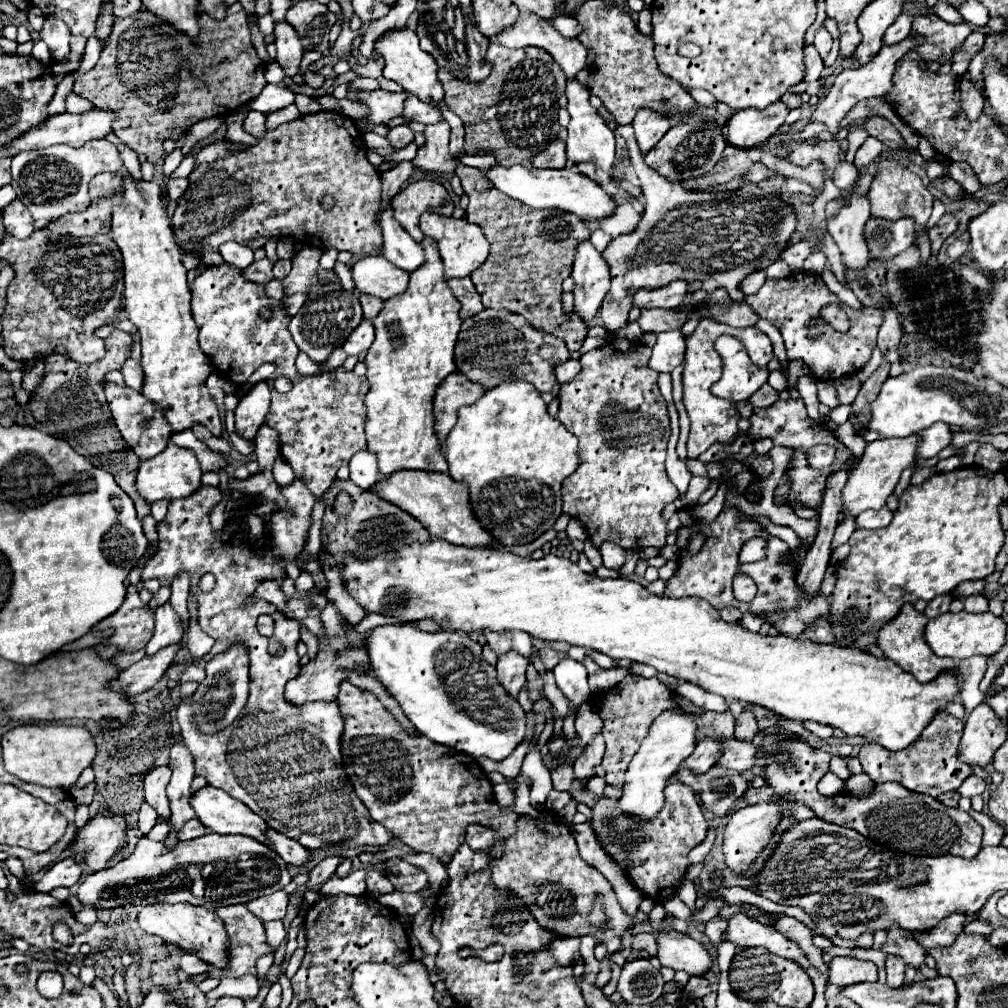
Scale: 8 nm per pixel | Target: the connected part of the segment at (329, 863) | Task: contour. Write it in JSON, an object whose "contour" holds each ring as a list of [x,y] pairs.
{"contour":[[[326,857],[324,861],[320,861],[320,863],[310,871],[308,883],[304,885],[304,891],[318,889],[322,883],[326,883],[326,881],[334,875],[334,871],[336,871],[336,867],[338,867],[340,861],[342,861],[340,857]]]}

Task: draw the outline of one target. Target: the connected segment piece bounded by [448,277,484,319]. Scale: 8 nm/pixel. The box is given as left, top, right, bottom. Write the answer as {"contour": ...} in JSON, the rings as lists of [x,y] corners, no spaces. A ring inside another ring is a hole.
{"contour":[[[466,277],[466,279],[450,279],[450,281],[448,281],[448,287],[452,289],[454,297],[456,297],[456,299],[460,301],[460,305],[462,305],[462,309],[460,309],[460,317],[462,317],[462,319],[474,317],[476,313],[480,313],[480,311],[484,309],[478,291],[476,291],[474,285],[470,283],[470,277]]]}

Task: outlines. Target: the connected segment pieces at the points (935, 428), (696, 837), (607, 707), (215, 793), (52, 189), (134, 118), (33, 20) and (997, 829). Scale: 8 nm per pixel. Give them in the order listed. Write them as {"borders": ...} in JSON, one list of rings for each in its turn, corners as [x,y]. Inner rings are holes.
{"borders":[[[[934,423],[932,427],[918,433],[920,443],[916,449],[916,459],[932,459],[952,441],[950,427],[946,423]]],[[[672,779],[664,791],[664,797],[666,803],[660,809],[660,815],[656,815],[656,819],[650,823],[626,821],[626,815],[616,811],[616,797],[602,795],[592,809],[592,829],[598,837],[598,843],[606,855],[620,859],[620,863],[628,863],[630,883],[654,903],[664,903],[676,893],[684,881],[686,869],[690,867],[688,853],[704,841],[708,831],[708,823],[696,801],[696,795],[688,785]]],[[[628,673],[622,683],[618,683],[614,689],[610,689],[602,695],[602,703],[598,705],[598,713],[604,721],[602,737],[606,741],[606,753],[602,759],[602,767],[606,769],[608,785],[612,785],[612,787],[624,785],[624,773],[628,769],[628,763],[636,755],[652,721],[662,711],[668,711],[668,709],[678,709],[678,705],[674,703],[672,691],[664,683],[660,683],[656,677],[646,679],[646,677]]],[[[208,785],[190,797],[190,805],[210,831],[220,835],[248,835],[272,847],[266,837],[266,831],[270,829],[268,823],[226,791]]],[[[90,141],[80,149],[68,147],[68,145],[56,145],[40,151],[24,151],[12,159],[12,187],[18,193],[18,199],[28,207],[32,217],[36,221],[48,219],[48,223],[60,215],[66,213],[80,213],[90,207],[90,195],[88,195],[88,183],[94,175],[104,173],[104,171],[120,171],[122,169],[122,159],[120,151],[110,143],[110,141]]],[[[246,11],[228,15],[224,21],[216,21],[210,15],[202,13],[198,21],[202,25],[202,31],[200,31],[200,43],[196,45],[184,33],[176,31],[172,25],[164,23],[156,15],[134,15],[134,17],[126,17],[126,19],[116,19],[112,35],[106,41],[106,47],[102,49],[96,67],[92,71],[84,73],[82,77],[78,77],[74,83],[76,95],[88,99],[94,107],[104,109],[104,111],[114,111],[114,89],[116,89],[120,111],[116,111],[116,121],[114,121],[112,129],[122,143],[126,143],[136,153],[146,155],[146,159],[152,163],[158,163],[164,157],[162,143],[166,139],[176,141],[194,123],[240,109],[244,103],[258,97],[258,93],[264,89],[264,85],[268,85],[264,79],[266,63],[256,55],[256,51],[250,43]],[[136,25],[148,25],[148,43],[146,45],[144,45],[144,41],[140,41],[144,37],[138,37],[138,41],[136,41],[136,35],[132,35],[130,27],[136,27]],[[196,75],[212,75],[210,87],[200,83],[196,79]]],[[[30,7],[30,9],[28,9],[28,21],[30,21],[30,29],[34,29],[34,31],[40,33],[40,27],[42,27],[42,23],[44,23],[42,11],[40,11],[38,7]]],[[[970,809],[968,813],[984,827],[982,845],[984,845],[984,847],[986,847],[986,845],[1000,845],[1002,837],[1006,835],[1004,827],[1000,827],[1000,823],[996,823],[996,821],[994,821],[990,815],[986,815],[986,813],[978,813],[978,811],[974,811],[974,809]]]]}

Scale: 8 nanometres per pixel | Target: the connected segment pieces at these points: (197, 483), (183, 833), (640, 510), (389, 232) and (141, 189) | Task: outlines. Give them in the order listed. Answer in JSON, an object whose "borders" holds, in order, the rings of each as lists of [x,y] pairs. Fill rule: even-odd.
{"borders":[[[[172,441],[168,443],[168,447],[148,459],[148,461],[142,461],[140,469],[138,469],[138,479],[136,479],[136,485],[138,485],[138,491],[140,495],[148,501],[148,503],[154,503],[154,501],[160,501],[160,499],[180,499],[180,497],[186,497],[186,495],[192,495],[196,493],[196,489],[202,487],[202,469],[200,469],[200,463],[196,459],[196,455],[188,449],[182,449],[178,445],[174,445]]],[[[192,819],[188,821],[184,827],[180,827],[180,841],[184,839],[194,839],[194,837],[200,837],[206,833],[206,827],[198,821],[198,819]]],[[[612,339],[608,345],[584,353],[580,357],[580,375],[574,381],[562,385],[558,393],[558,419],[570,433],[580,439],[582,459],[576,473],[572,473],[562,483],[564,513],[582,521],[584,529],[588,531],[588,539],[596,549],[600,549],[600,543],[606,541],[612,541],[622,549],[632,551],[644,547],[662,549],[666,545],[666,521],[662,517],[662,511],[680,495],[664,469],[666,445],[670,439],[670,419],[666,411],[666,401],[656,385],[658,373],[648,367],[650,355],[652,349],[644,343]]],[[[388,207],[382,213],[380,227],[384,235],[382,255],[388,261],[408,271],[414,271],[416,267],[420,267],[420,263],[424,263],[424,249],[418,243],[414,243],[414,239],[396,223],[396,219],[392,217],[392,207]]],[[[126,177],[122,199],[124,203],[114,207],[110,235],[124,257],[124,309],[142,335],[142,395],[164,409],[168,423],[176,433],[194,425],[204,425],[214,435],[222,435],[220,411],[206,387],[212,363],[198,345],[200,329],[192,319],[192,291],[186,281],[188,269],[180,261],[180,247],[160,197],[160,185],[156,181],[138,183],[132,177]]]]}

